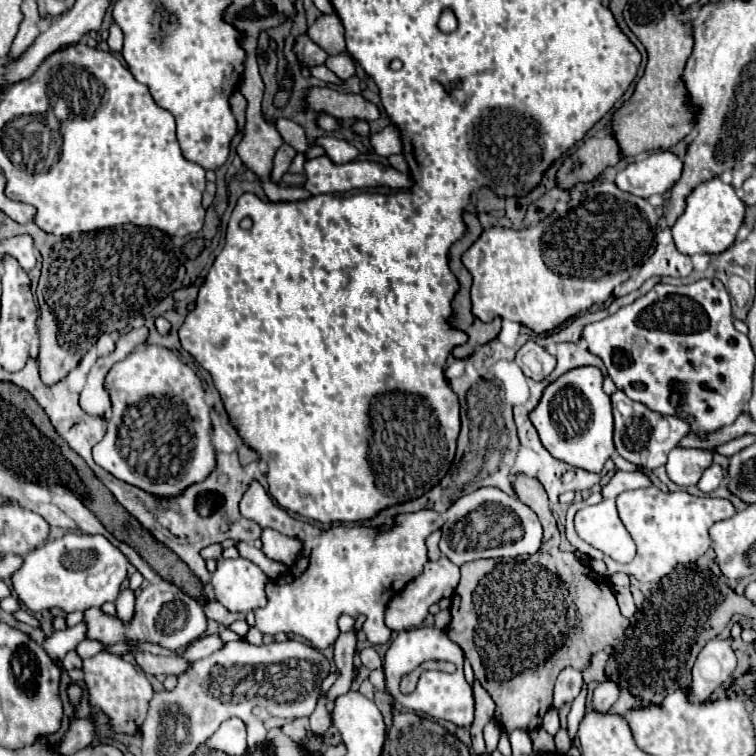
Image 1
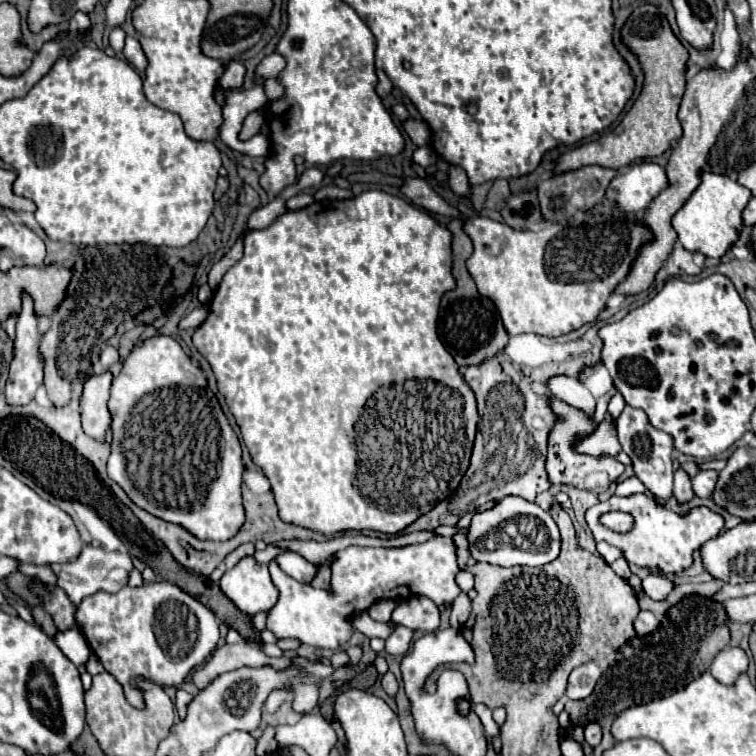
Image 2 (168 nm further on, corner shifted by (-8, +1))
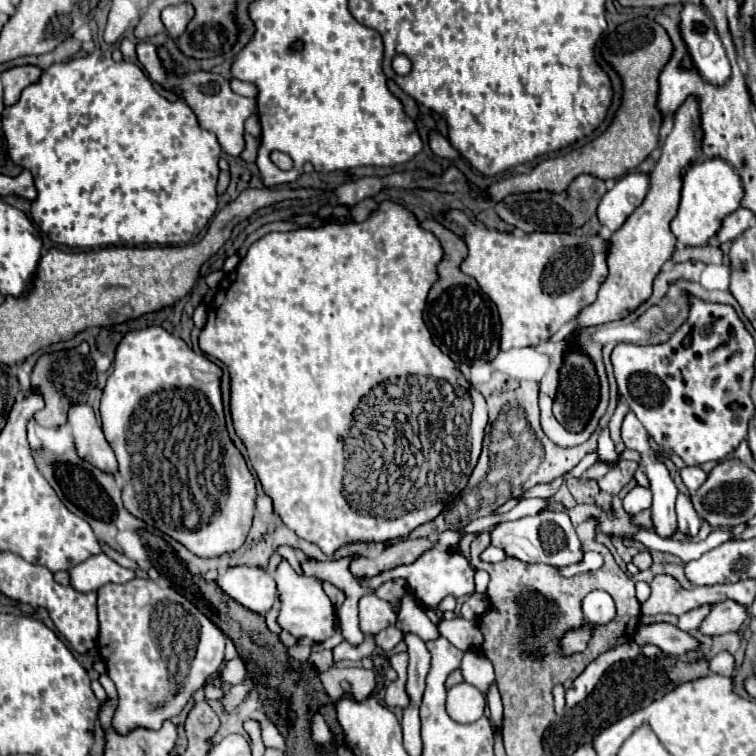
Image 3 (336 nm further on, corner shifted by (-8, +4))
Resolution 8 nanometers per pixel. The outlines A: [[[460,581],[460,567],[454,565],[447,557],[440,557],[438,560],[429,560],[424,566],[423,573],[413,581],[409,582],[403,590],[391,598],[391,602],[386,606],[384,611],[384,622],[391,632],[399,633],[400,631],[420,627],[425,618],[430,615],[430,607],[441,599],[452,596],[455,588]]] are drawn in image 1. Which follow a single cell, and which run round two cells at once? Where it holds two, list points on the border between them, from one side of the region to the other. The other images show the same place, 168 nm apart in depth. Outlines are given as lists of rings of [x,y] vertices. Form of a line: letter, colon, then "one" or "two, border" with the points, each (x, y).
A: one

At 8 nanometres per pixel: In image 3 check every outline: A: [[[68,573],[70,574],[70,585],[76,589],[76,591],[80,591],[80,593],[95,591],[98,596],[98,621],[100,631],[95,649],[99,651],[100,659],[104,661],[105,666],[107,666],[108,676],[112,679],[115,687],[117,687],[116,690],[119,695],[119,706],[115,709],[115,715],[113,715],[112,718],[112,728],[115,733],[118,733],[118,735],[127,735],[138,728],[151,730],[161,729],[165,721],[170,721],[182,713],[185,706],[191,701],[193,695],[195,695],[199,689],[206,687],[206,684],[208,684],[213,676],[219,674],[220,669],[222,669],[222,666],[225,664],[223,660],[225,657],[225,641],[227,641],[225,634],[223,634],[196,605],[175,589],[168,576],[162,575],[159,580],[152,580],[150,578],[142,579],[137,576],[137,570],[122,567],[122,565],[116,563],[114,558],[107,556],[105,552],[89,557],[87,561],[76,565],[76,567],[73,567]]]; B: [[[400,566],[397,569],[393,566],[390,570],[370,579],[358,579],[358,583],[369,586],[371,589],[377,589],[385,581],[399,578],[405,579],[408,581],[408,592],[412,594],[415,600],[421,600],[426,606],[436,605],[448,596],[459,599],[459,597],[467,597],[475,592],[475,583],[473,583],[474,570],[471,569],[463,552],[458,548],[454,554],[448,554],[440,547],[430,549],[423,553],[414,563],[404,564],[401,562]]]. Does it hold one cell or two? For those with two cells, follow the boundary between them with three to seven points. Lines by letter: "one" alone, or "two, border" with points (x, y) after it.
A: two, border (138, 576), (123, 583), (108, 582), (102, 584), (95, 591)
B: one

